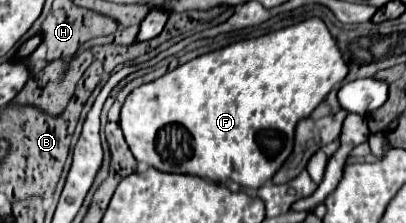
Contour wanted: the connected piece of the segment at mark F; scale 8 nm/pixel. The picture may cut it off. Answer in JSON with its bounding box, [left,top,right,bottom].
[121,17,347,187]

